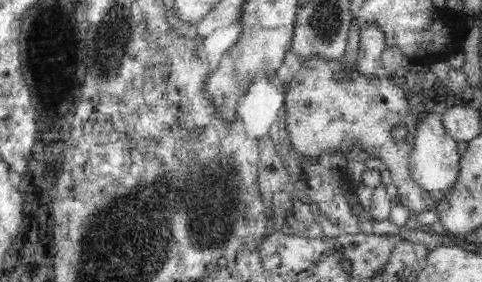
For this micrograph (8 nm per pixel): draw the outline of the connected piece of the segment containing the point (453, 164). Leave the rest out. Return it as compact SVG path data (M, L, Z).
M428 113L416 129L416 138L410 155L409 168L412 179L427 193L432 201L445 200L444 195L456 183L460 173L460 153L457 142L442 127L440 113Z

